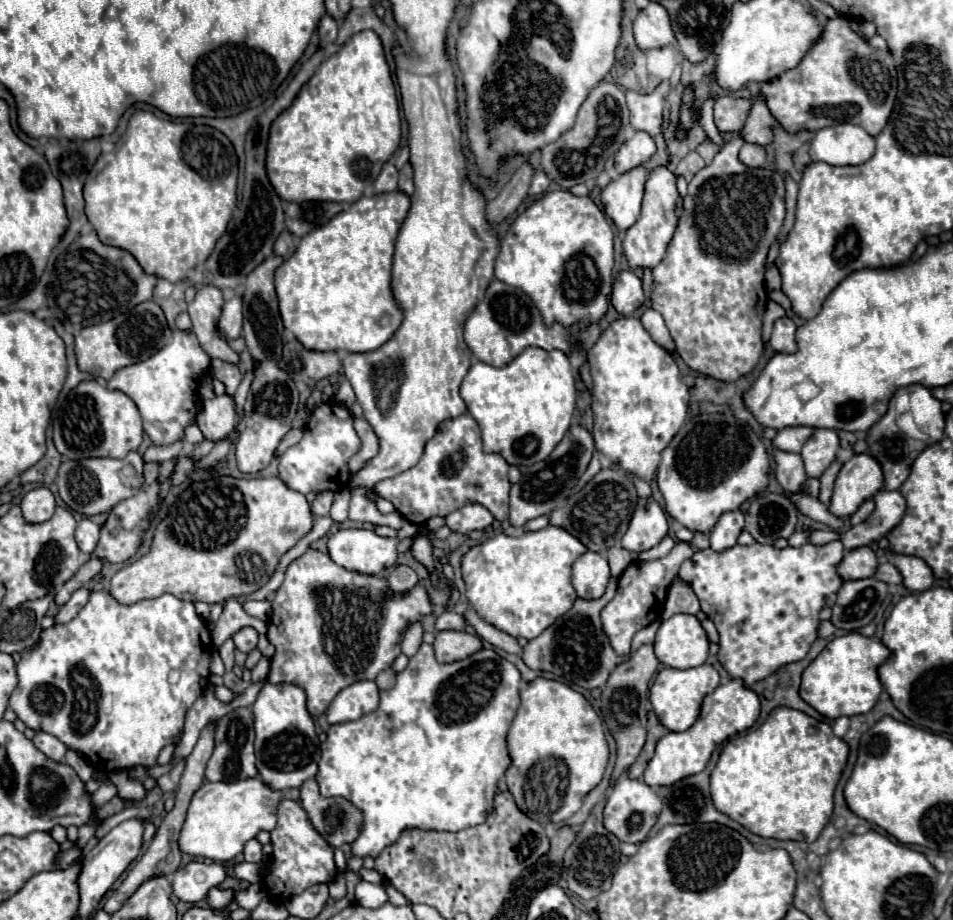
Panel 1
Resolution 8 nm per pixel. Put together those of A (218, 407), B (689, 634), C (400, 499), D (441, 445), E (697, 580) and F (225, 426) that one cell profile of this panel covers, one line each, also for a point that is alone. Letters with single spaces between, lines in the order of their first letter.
A F
B
C D
E

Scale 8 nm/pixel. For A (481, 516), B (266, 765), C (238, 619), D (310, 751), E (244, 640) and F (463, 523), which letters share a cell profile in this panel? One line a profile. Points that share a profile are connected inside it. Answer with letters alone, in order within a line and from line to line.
A F
B D
C
E

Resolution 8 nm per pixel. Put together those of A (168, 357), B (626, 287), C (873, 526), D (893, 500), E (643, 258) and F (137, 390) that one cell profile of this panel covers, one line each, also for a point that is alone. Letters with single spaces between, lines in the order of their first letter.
A F
B
C D
E

